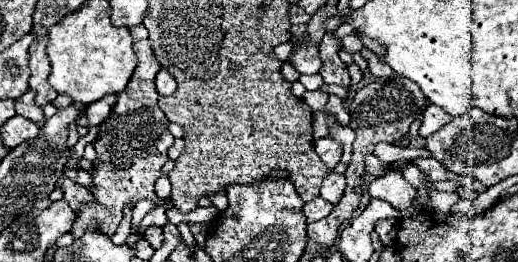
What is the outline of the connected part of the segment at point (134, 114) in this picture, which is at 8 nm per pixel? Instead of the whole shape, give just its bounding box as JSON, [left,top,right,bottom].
[71,40,175,240]

